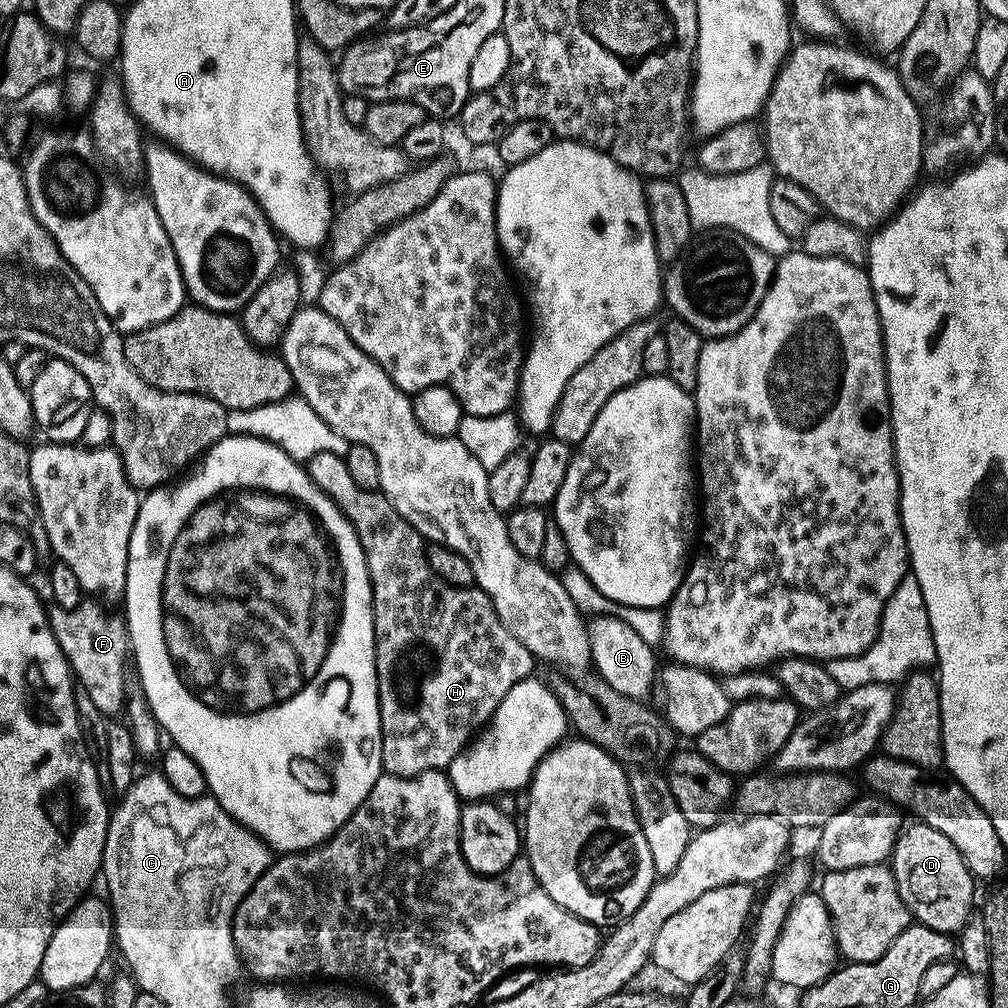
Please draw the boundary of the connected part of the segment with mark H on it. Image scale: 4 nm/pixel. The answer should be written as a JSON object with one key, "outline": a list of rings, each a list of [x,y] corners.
{"outline":[[[323,452],[306,462],[308,477],[342,510],[354,526],[368,563],[372,583],[372,617],[376,643],[376,685],[380,699],[382,762],[389,776],[417,776],[447,769],[448,763],[467,748],[478,730],[491,720],[494,710],[518,682],[533,675],[534,657],[498,618],[491,598],[475,586],[455,588],[442,582],[426,562],[425,537],[394,510],[383,492],[362,490],[346,470],[343,456]]]}

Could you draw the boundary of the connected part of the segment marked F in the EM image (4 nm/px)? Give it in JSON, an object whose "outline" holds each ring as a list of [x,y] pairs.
{"outline":[[[88,598],[74,610],[57,608],[47,609],[48,625],[68,660],[73,677],[85,688],[92,702],[101,714],[116,718],[125,711],[128,703],[128,672],[130,676],[130,645],[128,643],[128,626],[123,615],[108,616],[103,603]]]}

